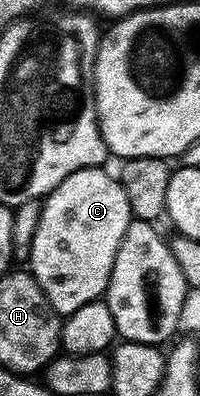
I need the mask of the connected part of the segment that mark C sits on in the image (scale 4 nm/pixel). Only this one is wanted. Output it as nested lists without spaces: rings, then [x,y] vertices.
[[[107,169],[77,170],[49,191],[41,208],[39,228],[33,237],[28,265],[31,267],[33,279],[37,281],[53,309],[61,316],[74,314],[79,308],[83,308],[83,304],[98,301],[108,290],[115,256],[131,221],[125,189],[114,175],[112,178],[105,170]]]

